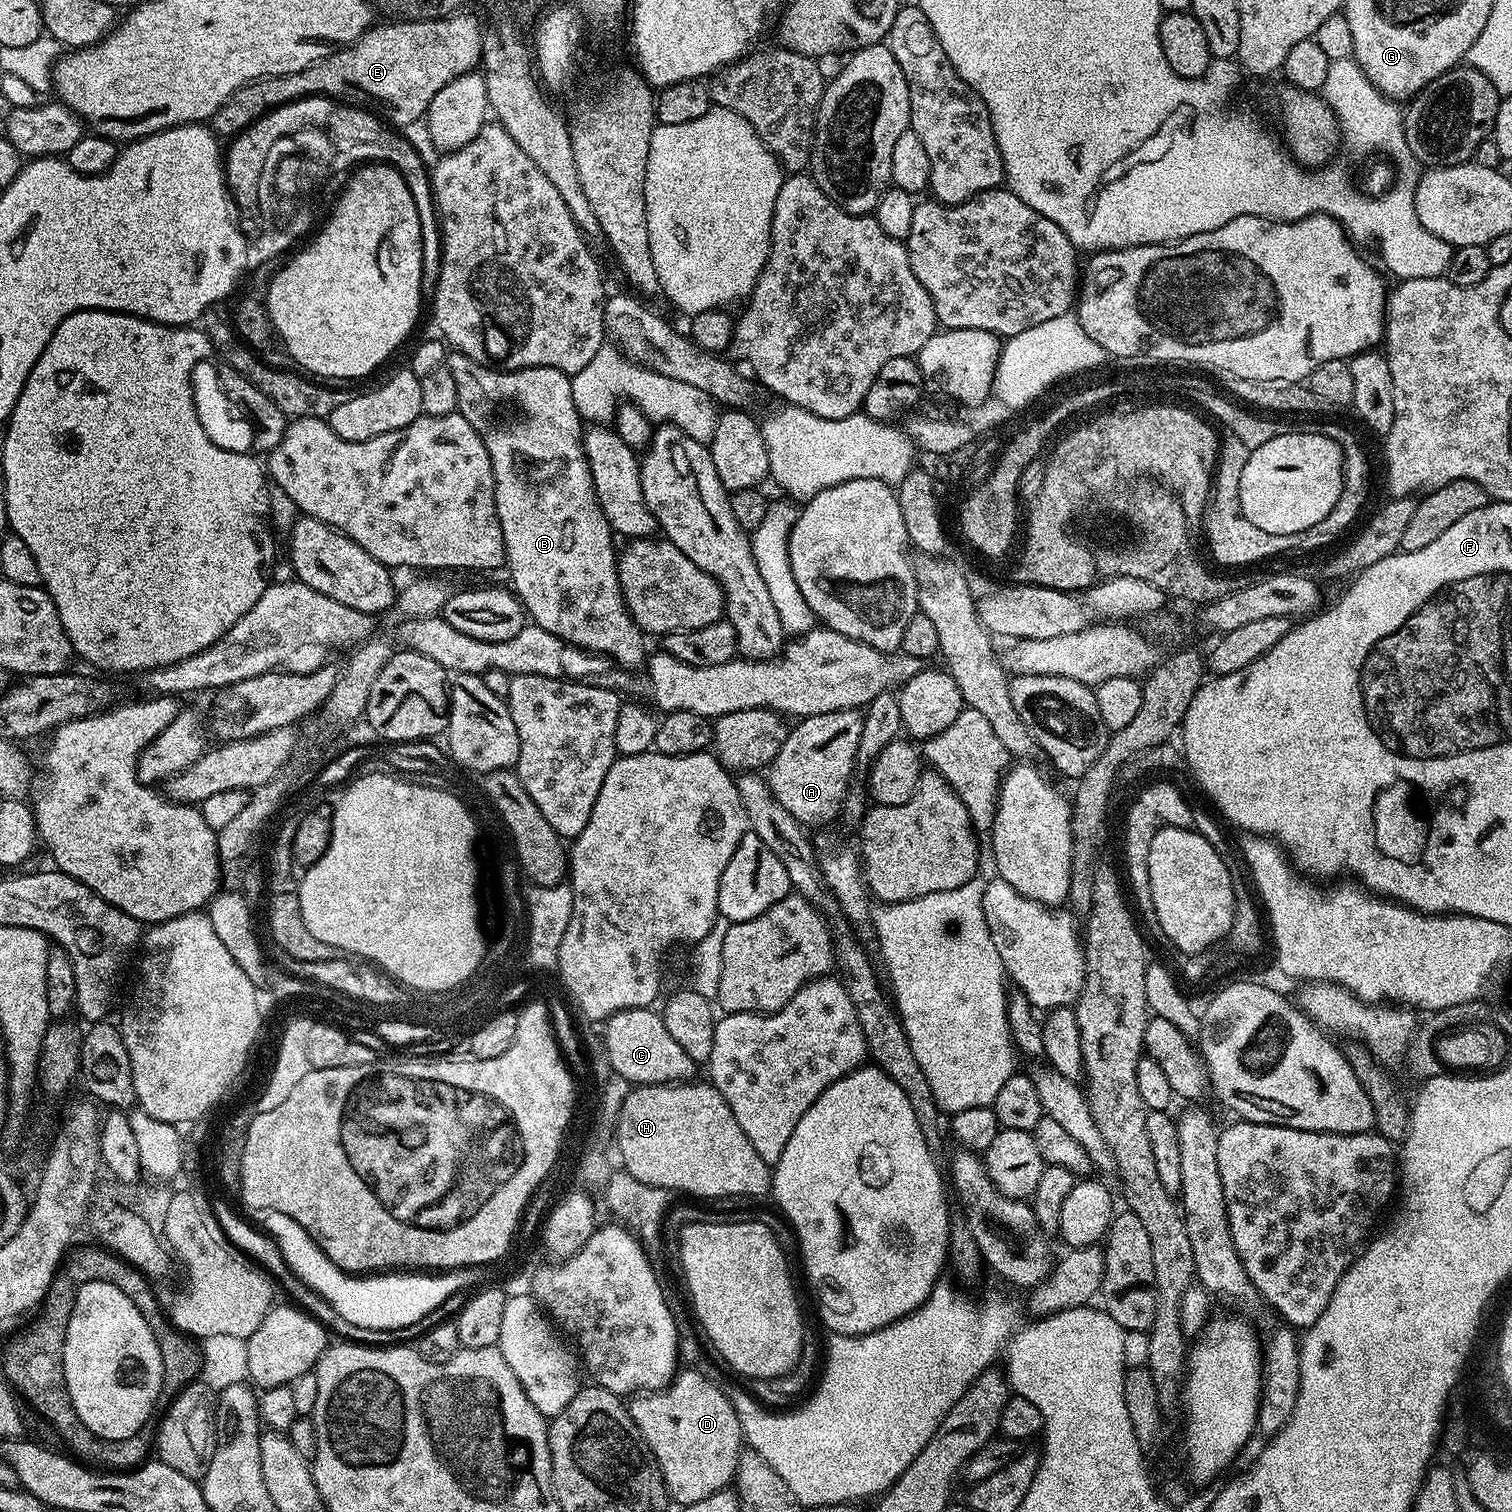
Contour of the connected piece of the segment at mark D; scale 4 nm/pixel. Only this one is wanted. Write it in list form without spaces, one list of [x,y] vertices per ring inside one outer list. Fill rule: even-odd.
[[[695,1367],[685,1368],[685,1372],[677,1371],[667,1388],[637,1395],[631,1401],[633,1404],[627,1405],[660,1468],[665,1493],[680,1506],[702,1502],[702,1498],[729,1487],[736,1479],[744,1444],[738,1414],[730,1406],[727,1391],[710,1377],[695,1372]]]

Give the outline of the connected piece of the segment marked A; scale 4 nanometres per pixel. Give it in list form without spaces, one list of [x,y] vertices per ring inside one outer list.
[[[843,708],[837,712],[827,712],[817,716],[805,716],[791,725],[786,742],[778,750],[766,772],[766,779],[774,798],[794,814],[799,824],[828,826],[832,819],[845,807],[852,780],[852,770],[856,768],[858,742],[862,742],[864,712],[859,708]]]

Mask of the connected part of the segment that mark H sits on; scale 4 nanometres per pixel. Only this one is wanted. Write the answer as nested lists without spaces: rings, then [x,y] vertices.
[[[710,1082],[696,1083],[642,1084],[629,1091],[614,1125],[623,1171],[638,1178],[638,1182],[666,1188],[676,1194],[685,1192],[688,1196],[705,1196],[708,1200],[716,1200],[719,1196],[767,1197],[772,1186],[772,1168],[758,1158],[758,1150],[754,1150],[750,1138],[742,1134],[738,1118],[734,1118],[720,1091]]]

